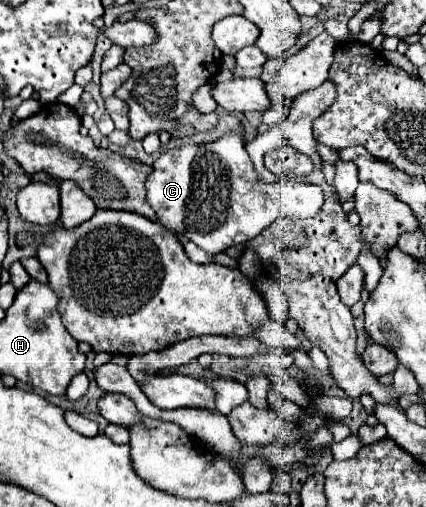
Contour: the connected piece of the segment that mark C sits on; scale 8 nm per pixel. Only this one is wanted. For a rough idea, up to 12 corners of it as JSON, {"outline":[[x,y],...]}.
{"outline":[[234,132],[160,154],[160,222],[220,254],[322,206],[300,176],[254,174]]}

